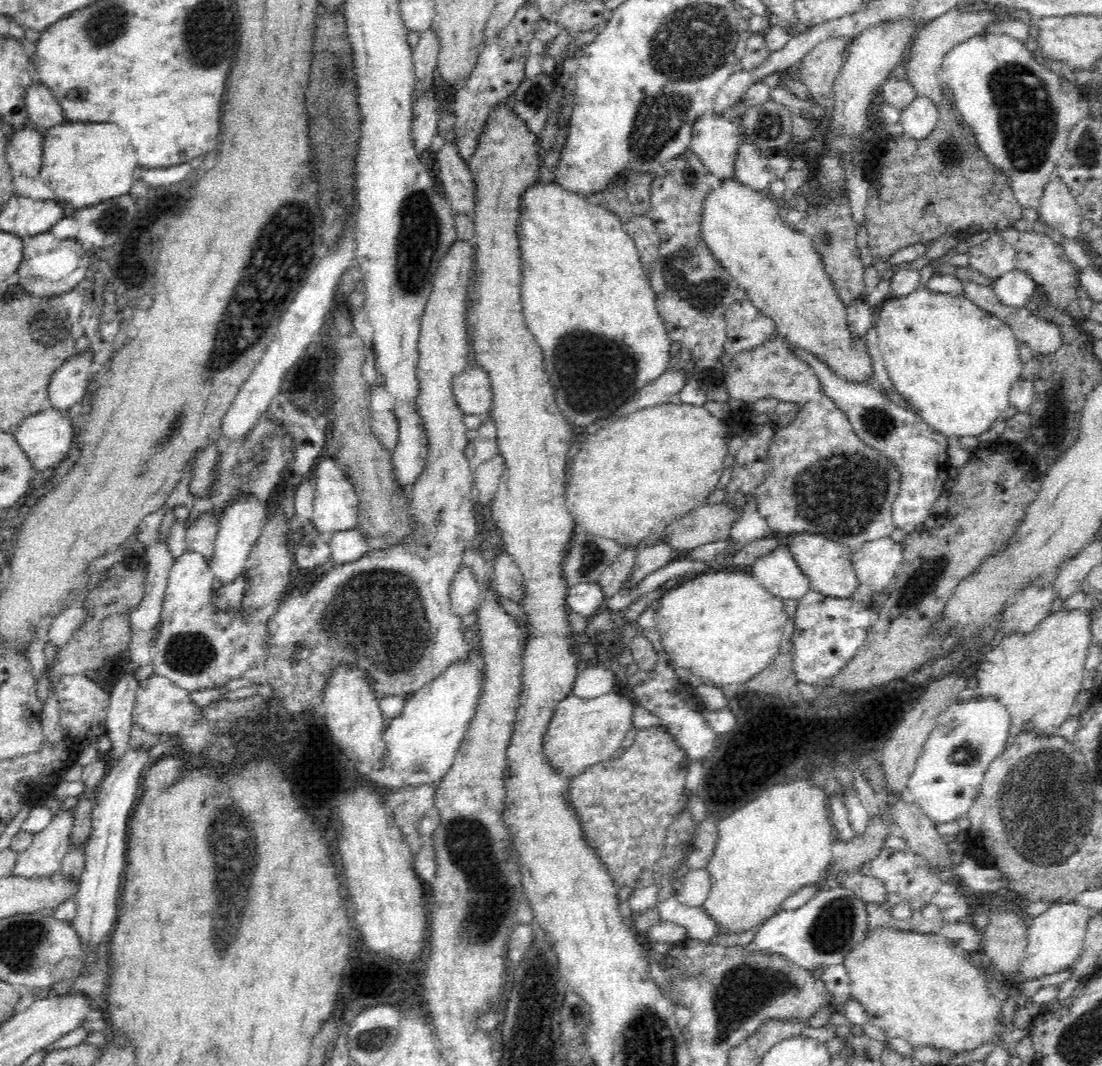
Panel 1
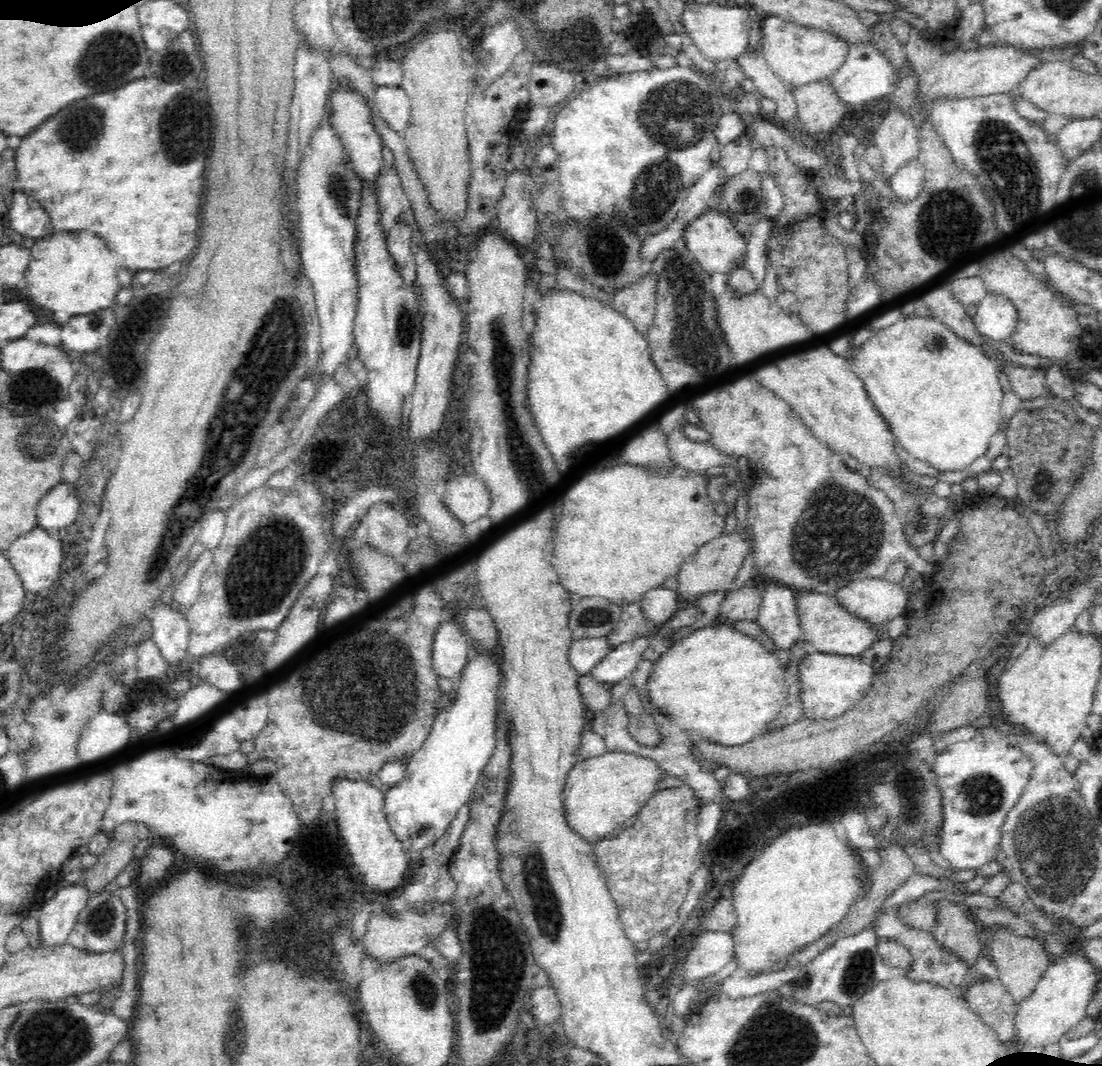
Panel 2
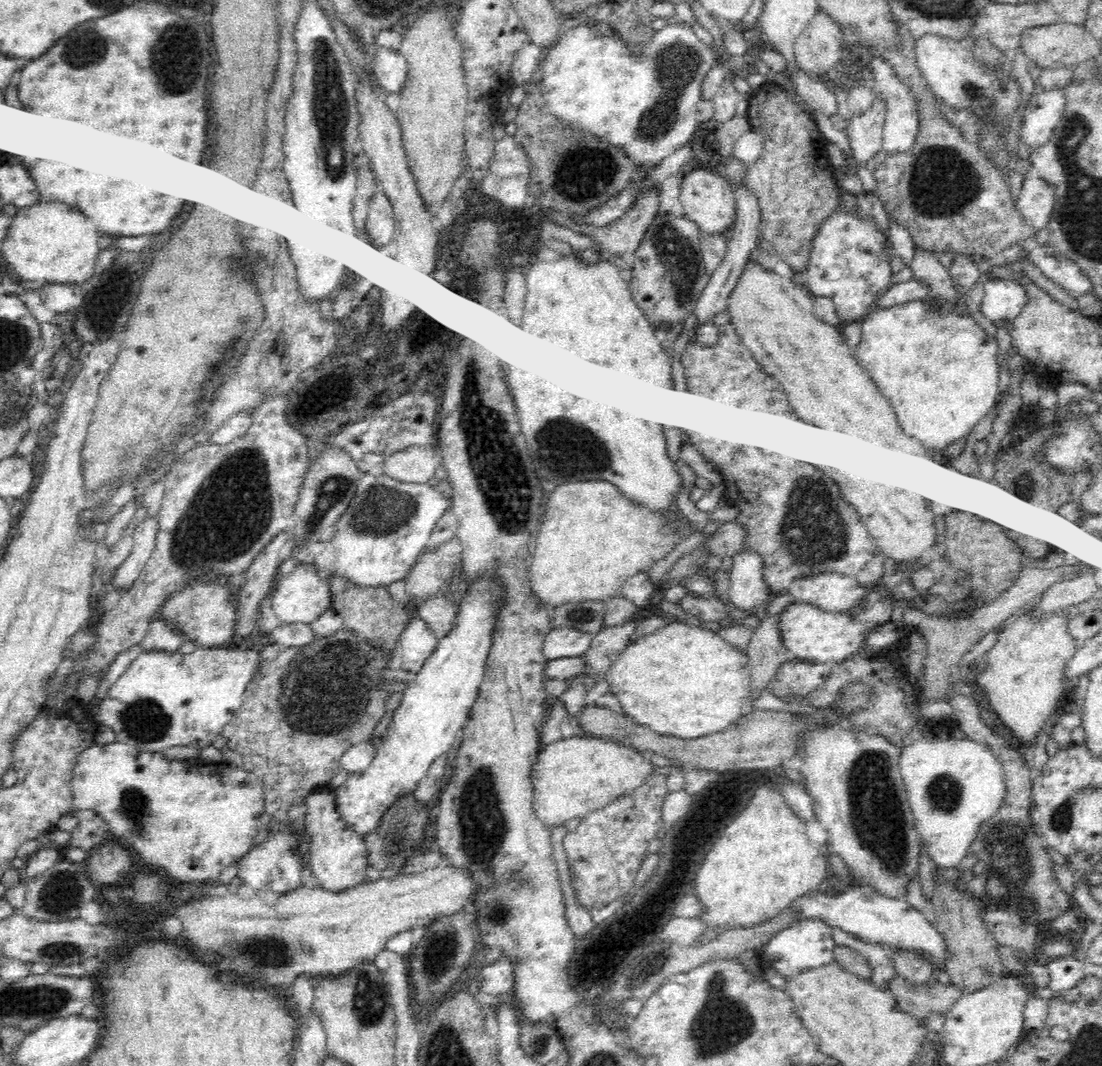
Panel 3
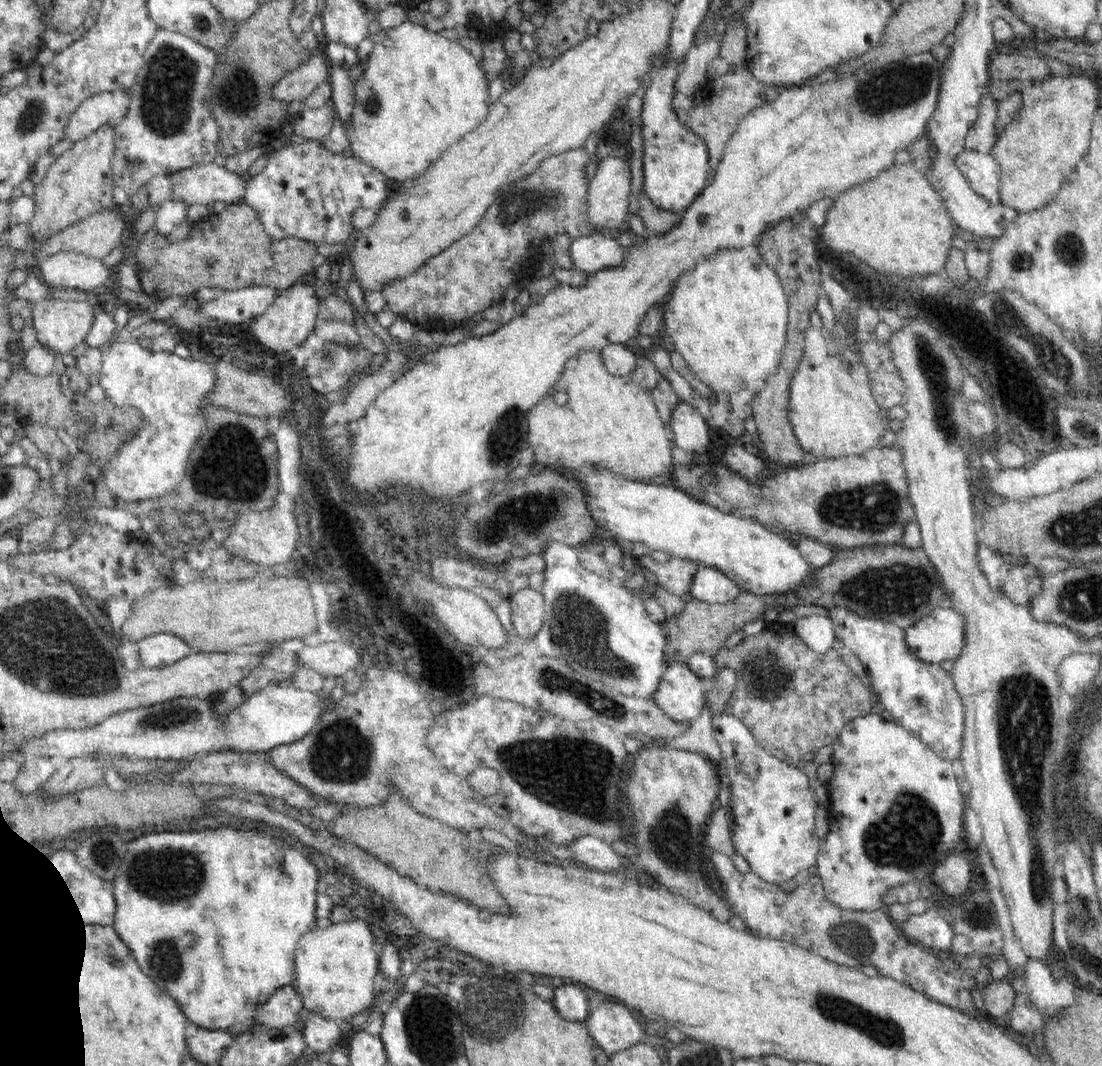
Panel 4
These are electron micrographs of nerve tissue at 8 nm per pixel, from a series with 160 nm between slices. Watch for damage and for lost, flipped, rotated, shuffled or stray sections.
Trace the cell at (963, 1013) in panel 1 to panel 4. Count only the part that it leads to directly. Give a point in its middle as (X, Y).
(1038, 151)

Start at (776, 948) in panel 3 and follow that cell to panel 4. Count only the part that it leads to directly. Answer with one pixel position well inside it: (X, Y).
(980, 169)

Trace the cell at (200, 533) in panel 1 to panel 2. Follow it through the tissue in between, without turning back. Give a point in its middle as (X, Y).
(217, 671)

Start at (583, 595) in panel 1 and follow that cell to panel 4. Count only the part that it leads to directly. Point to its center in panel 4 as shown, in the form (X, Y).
(689, 427)

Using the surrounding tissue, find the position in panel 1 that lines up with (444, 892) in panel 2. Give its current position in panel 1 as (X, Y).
(436, 819)

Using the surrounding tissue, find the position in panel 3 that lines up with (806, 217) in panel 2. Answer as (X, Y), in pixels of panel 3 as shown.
(790, 168)

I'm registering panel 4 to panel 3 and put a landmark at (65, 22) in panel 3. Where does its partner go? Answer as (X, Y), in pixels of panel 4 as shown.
(142, 990)

